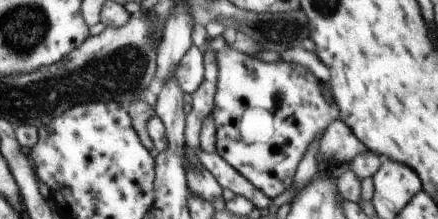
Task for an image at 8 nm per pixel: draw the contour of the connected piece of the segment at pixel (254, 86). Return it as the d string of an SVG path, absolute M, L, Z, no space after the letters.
M228 46L217 51L217 66L219 76L214 98L215 108L212 110L216 126L216 151L265 196L275 198L292 186L297 167L313 140L322 136L329 124L341 121L339 106L335 103L327 104L321 98L323 84L310 70L299 66L297 62L279 60L268 63L255 55Z

